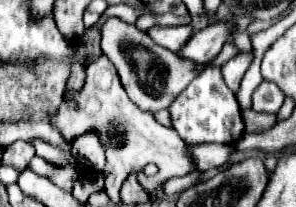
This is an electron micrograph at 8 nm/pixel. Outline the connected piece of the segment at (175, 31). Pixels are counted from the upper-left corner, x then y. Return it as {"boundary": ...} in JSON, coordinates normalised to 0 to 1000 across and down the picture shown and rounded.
{"boundary":[[[581,121],[581,130],[507,130],[500,169],[547,227],[581,227],[581,246],[601,246],[622,227],[622,198],[649,179],[649,121]]]}

